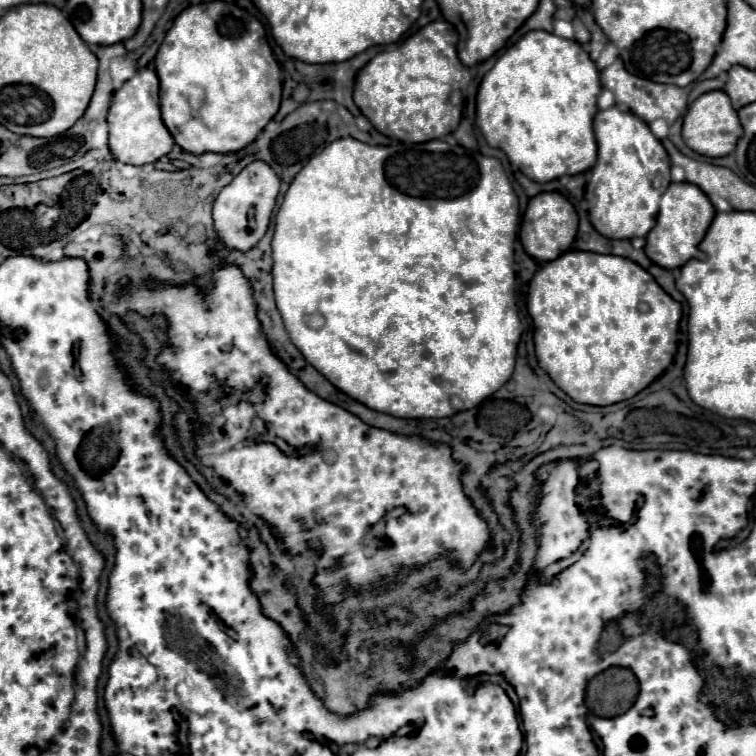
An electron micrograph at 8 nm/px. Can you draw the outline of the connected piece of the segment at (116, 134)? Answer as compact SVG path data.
M141 68L115 94L109 106L109 148L113 156L131 166L153 164L173 148L173 138L159 112L159 80L155 70Z

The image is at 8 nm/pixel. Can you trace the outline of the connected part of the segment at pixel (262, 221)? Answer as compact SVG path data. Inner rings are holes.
M255 160L249 166L245 166L233 178L233 182L219 192L213 206L213 220L215 220L215 230L227 248L237 248L247 252L263 238L263 234L269 228L271 212L279 194L279 184L281 180L271 170L271 166L267 166L267 162Z

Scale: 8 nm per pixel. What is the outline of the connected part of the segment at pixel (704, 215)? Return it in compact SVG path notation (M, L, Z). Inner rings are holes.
M689 182L669 184L667 192L661 196L657 224L647 234L645 252L649 260L659 264L661 268L675 270L675 268L681 268L691 258L701 258L703 254L699 252L697 246L703 240L713 216L715 216L715 208L709 202L709 198L699 190L699 186L689 184Z

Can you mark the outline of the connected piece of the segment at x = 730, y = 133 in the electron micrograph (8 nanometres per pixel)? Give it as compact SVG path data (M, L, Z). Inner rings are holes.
M713 90L713 92L699 96L689 106L689 110L683 118L683 140L685 140L685 144L691 150L695 150L703 156L709 156L709 158L719 158L719 156L731 154L741 136L743 136L743 128L739 124L737 112L733 110L727 94L721 90Z

